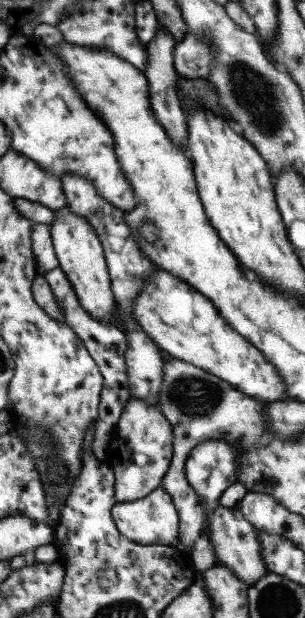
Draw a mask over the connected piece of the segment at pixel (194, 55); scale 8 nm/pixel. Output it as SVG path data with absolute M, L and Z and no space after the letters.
M187 34L177 45L174 51L174 64L179 73L189 79L204 79L212 69L214 55L209 53L207 43L203 43L195 34Z

